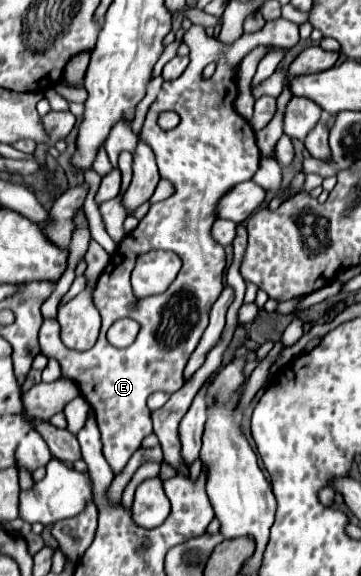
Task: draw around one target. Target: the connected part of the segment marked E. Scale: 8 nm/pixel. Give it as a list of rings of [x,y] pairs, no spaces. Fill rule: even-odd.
[[[281,17],[267,21],[257,33],[241,35],[237,41],[225,45],[219,39],[209,37],[205,27],[191,25],[183,39],[191,49],[191,63],[181,77],[163,83],[141,129],[141,139],[151,145],[157,157],[159,175],[171,181],[175,191],[171,197],[151,203],[147,215],[131,233],[125,235],[121,245],[117,245],[111,263],[101,273],[93,293],[95,307],[103,319],[95,347],[85,353],[65,351],[69,355],[63,355],[57,320],[45,319],[39,331],[41,353],[55,357],[61,363],[61,373],[79,385],[81,395],[95,409],[103,455],[115,473],[127,465],[129,457],[141,447],[143,437],[153,431],[147,397],[153,391],[177,391],[183,387],[185,361],[189,361],[189,353],[197,347],[197,341],[209,321],[209,309],[223,289],[225,249],[213,241],[211,225],[217,219],[217,205],[221,197],[233,189],[233,185],[249,181],[255,175],[261,155],[253,127],[235,111],[235,99],[239,93],[239,61],[245,53],[259,45],[297,45],[299,27]],[[209,63],[217,63],[217,71],[209,81],[203,81],[201,73]],[[161,111],[175,111],[181,117],[181,123],[171,131],[163,131],[157,123]],[[163,247],[177,253],[183,267],[165,293],[139,301],[133,297],[130,282],[133,263],[139,255]],[[123,317],[135,319],[141,329],[131,347],[115,349],[105,339],[105,333]]]

